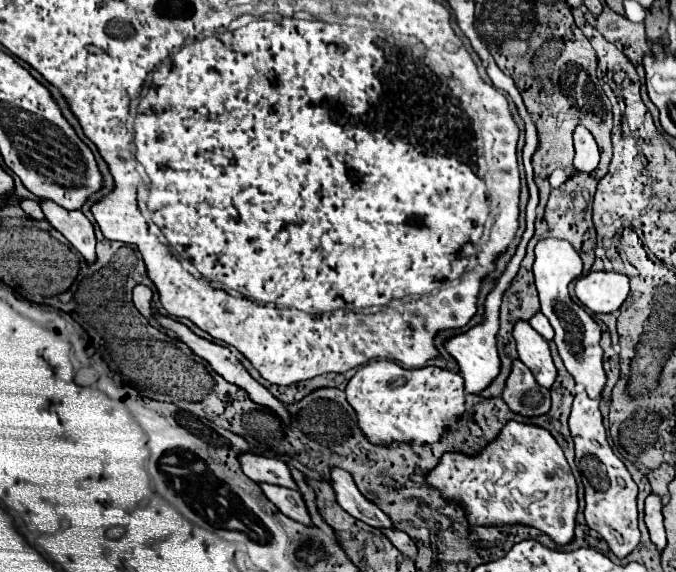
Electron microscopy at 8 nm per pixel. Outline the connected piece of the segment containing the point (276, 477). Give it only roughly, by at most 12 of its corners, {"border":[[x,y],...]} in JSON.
{"border":[[244,453],[242,471],[256,483],[298,491],[288,465]]}

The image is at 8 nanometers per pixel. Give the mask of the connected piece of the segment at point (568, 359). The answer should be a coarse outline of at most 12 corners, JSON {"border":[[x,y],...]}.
{"border":[[568,241],[536,245],[540,311],[588,397],[606,383],[600,327],[568,295],[582,259]]}

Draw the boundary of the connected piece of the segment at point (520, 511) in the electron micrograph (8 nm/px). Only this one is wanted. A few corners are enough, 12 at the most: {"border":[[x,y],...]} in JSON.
{"border":[[508,421],[424,477],[470,527],[566,545],[576,481],[548,433]]}

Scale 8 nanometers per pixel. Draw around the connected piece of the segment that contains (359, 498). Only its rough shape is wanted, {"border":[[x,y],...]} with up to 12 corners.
{"border":[[332,469],[332,489],[352,517],[394,529],[392,519],[366,499],[352,475]]}

